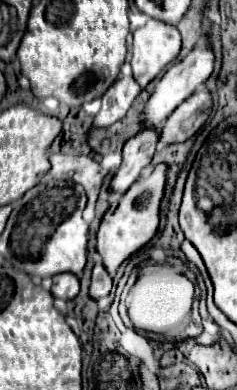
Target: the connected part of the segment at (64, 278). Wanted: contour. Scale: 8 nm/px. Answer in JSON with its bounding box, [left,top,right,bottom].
[52,273,80,301]

